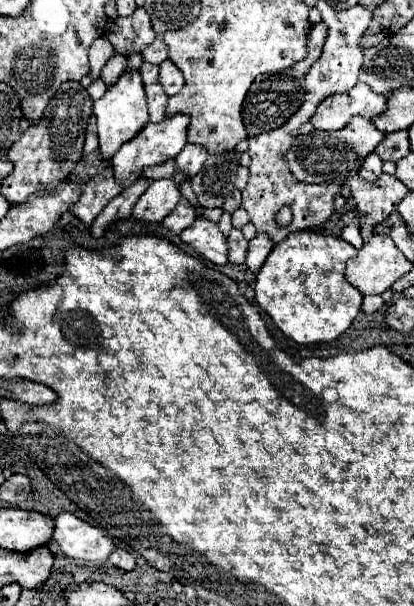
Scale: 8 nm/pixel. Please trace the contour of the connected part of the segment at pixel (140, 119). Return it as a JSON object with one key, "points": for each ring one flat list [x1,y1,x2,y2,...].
{"points":[[125,70,113,86,107,86,103,98,95,100,93,112,97,116,101,156,111,158,121,148,121,144,131,140,149,122,147,96,143,90,143,80,139,78,139,70]]}

